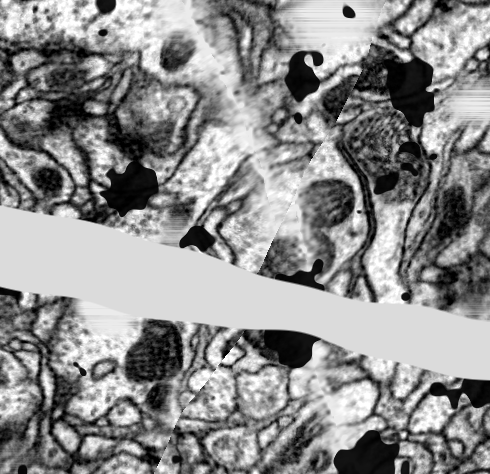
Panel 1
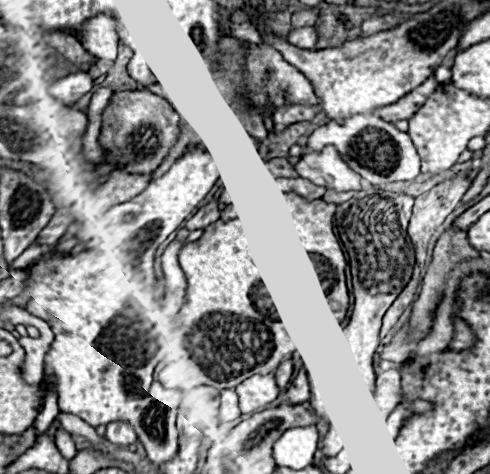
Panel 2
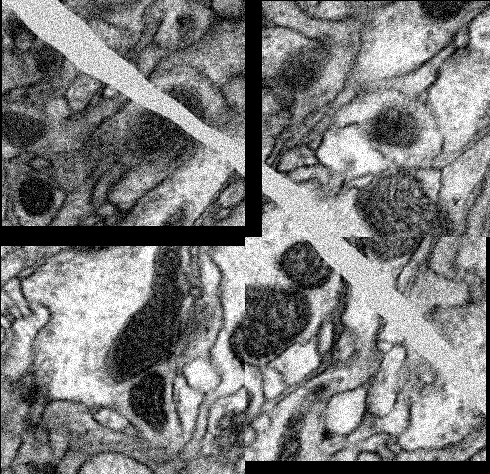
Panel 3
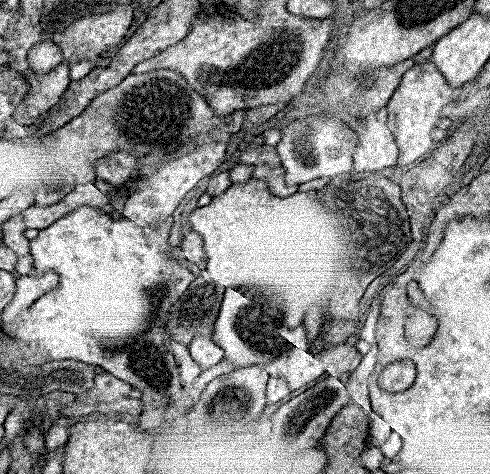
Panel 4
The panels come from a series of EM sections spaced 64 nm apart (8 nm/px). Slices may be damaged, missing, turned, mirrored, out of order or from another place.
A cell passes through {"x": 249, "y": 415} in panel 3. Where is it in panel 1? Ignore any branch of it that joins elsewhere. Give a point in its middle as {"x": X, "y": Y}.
{"x": 260, "y": 394}

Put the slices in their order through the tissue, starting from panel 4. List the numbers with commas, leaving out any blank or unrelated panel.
4, 3, 2, 1

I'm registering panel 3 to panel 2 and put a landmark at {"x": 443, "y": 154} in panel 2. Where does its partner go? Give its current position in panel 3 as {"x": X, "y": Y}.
{"x": 468, "y": 119}

